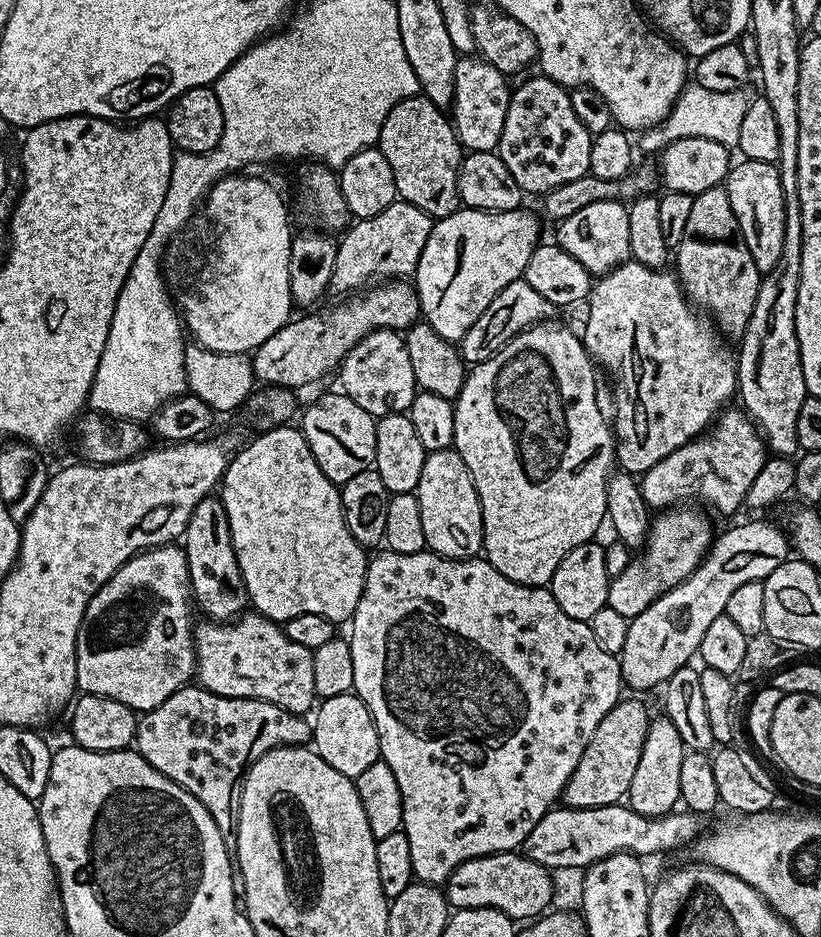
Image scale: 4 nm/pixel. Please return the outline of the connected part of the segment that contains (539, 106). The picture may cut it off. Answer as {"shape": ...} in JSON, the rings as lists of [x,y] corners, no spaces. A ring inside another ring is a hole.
{"shape":[[[536,74],[533,80],[520,84],[511,89],[512,97],[506,110],[506,126],[502,126],[502,138],[498,155],[502,162],[506,162],[506,170],[514,177],[514,182],[525,194],[543,194],[554,190],[558,186],[566,186],[566,182],[574,182],[574,178],[582,178],[589,175],[590,146],[593,133],[582,126],[578,114],[574,114],[572,105],[572,93],[563,84],[554,82],[548,76]]]}

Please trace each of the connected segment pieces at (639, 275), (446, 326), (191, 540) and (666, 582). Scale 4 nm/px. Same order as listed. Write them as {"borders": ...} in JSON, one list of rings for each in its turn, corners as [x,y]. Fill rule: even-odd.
{"borders":[[[[629,259],[623,264],[619,264],[613,272],[608,272],[605,276],[599,277],[593,283],[592,290],[588,294],[586,307],[588,307],[588,317],[584,320],[584,332],[582,339],[584,349],[592,357],[592,363],[601,373],[608,375],[608,380],[612,383],[612,396],[610,402],[614,406],[619,406],[620,413],[610,417],[612,431],[616,438],[616,464],[623,471],[633,474],[643,474],[650,470],[650,466],[658,466],[662,458],[668,454],[674,454],[682,446],[686,446],[691,440],[701,435],[717,419],[718,414],[725,411],[728,399],[737,395],[736,387],[736,356],[728,353],[728,348],[723,344],[725,341],[718,335],[713,321],[708,318],[699,320],[695,316],[693,305],[689,303],[684,295],[684,289],[681,288],[680,281],[671,271],[651,268],[645,264],[640,264],[637,260]]],[[[461,206],[433,223],[418,258],[414,287],[420,299],[423,323],[442,334],[442,338],[459,342],[466,330],[482,318],[486,306],[490,306],[510,282],[523,277],[530,254],[534,254],[542,240],[541,217],[524,211],[515,208],[509,212],[483,212]]],[[[219,495],[204,496],[202,502],[194,506],[194,514],[190,514],[190,522],[182,537],[182,547],[188,563],[188,587],[195,607],[199,611],[201,608],[212,622],[231,622],[245,615],[250,604],[248,591],[234,554],[230,522]]],[[[680,506],[675,510],[661,511],[657,515],[660,517],[651,521],[642,551],[631,557],[624,573],[611,577],[608,586],[609,609],[613,608],[623,618],[642,614],[646,606],[654,603],[664,592],[678,586],[704,561],[712,546],[714,531],[708,521],[709,513],[699,510],[704,511],[696,506]]]]}

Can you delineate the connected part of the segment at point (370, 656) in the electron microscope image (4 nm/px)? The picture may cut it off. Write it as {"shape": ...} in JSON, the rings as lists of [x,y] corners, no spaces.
{"shape":[[[427,550],[414,554],[381,552],[381,556],[373,555],[368,561],[362,598],[350,621],[352,636],[347,637],[347,642],[350,658],[354,658],[352,687],[374,718],[380,739],[380,759],[394,770],[398,788],[402,790],[402,831],[410,838],[412,875],[421,884],[444,886],[448,875],[462,862],[519,849],[530,830],[534,830],[549,808],[563,797],[566,782],[570,774],[574,774],[590,738],[594,738],[598,722],[602,722],[622,698],[620,661],[600,645],[599,638],[592,633],[593,625],[587,620],[570,618],[547,587],[514,582],[487,559],[451,560]]]}

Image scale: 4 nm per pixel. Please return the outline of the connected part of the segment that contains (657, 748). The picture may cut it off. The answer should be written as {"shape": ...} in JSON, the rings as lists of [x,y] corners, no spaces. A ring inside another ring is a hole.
{"shape":[[[663,714],[657,716],[657,720],[655,717],[649,723],[646,742],[642,746],[642,758],[638,758],[638,766],[634,769],[634,778],[626,797],[628,807],[643,816],[666,816],[680,804],[678,782],[682,779],[682,758],[686,749],[674,722],[670,722]]]}

